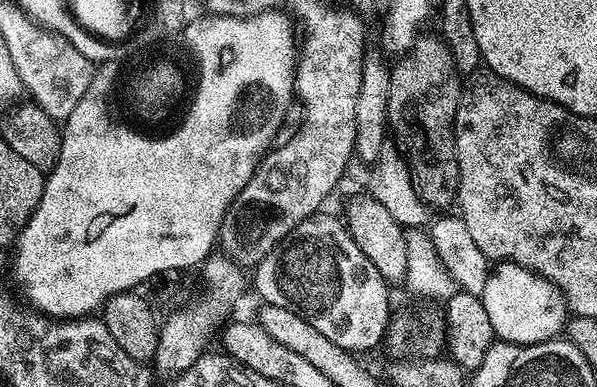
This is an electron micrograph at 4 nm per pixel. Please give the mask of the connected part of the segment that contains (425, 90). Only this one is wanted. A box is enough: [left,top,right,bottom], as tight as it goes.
[387,35,464,205]

